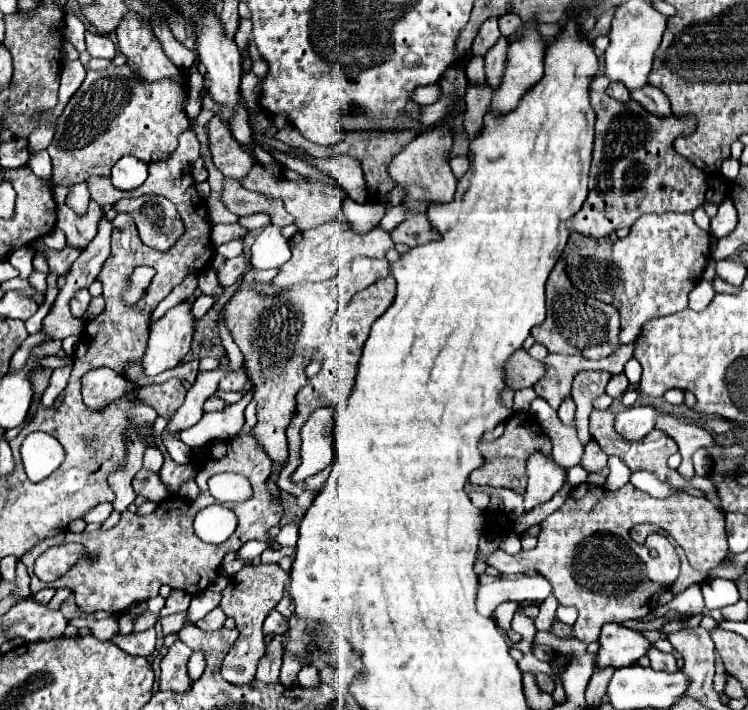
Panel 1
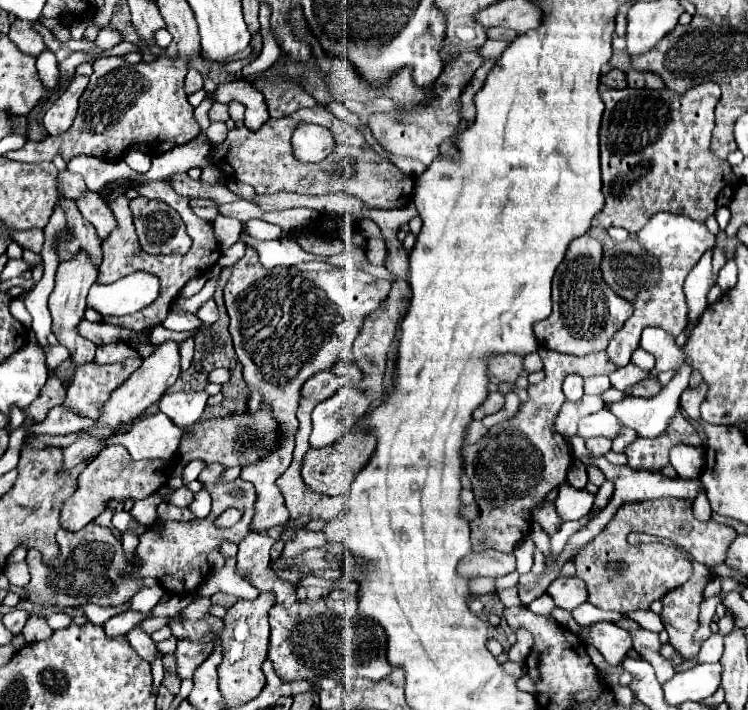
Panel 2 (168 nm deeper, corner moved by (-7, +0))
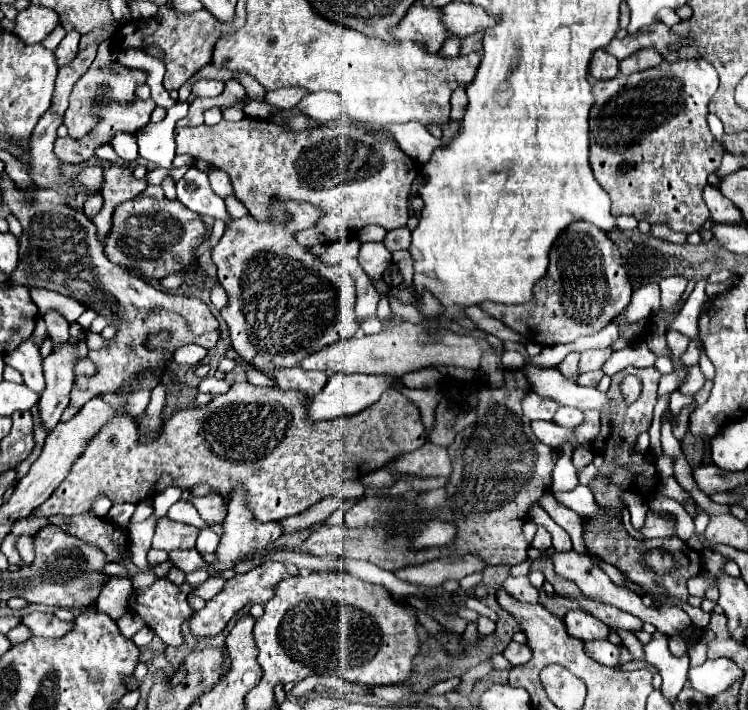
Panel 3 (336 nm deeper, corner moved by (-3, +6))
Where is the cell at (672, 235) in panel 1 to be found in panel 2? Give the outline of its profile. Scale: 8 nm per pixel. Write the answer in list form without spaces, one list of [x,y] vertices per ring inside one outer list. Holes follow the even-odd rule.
[[[658,212],[654,214],[648,224],[638,232],[638,244],[658,260],[660,264],[660,282],[654,284],[652,288],[638,292],[634,300],[634,314],[626,320],[626,324],[616,332],[612,342],[608,344],[606,352],[610,360],[618,366],[626,366],[630,362],[632,352],[638,348],[640,334],[646,326],[660,326],[668,330],[672,336],[678,336],[686,324],[688,324],[688,304],[686,304],[686,294],[684,294],[684,280],[688,272],[696,266],[700,256],[712,248],[716,242],[716,236],[706,228],[704,222],[692,220],[688,216],[680,214],[670,214],[670,212]]]

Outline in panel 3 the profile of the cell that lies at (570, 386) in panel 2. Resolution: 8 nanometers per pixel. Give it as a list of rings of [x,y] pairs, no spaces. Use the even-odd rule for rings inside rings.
[[[570,352],[564,362],[558,366],[558,370],[564,374],[564,376],[572,376],[576,370],[578,370],[578,360],[580,360],[580,354],[578,352]]]

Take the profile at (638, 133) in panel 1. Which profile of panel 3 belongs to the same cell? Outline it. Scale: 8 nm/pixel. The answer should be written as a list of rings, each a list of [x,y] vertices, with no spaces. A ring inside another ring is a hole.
[[[706,58],[664,62],[652,70],[600,80],[594,86],[594,106],[590,112],[590,166],[596,182],[610,194],[614,216],[634,216],[650,224],[666,224],[676,232],[696,232],[710,218],[702,198],[708,176],[720,166],[724,148],[712,136],[706,112],[718,88],[718,74]]]

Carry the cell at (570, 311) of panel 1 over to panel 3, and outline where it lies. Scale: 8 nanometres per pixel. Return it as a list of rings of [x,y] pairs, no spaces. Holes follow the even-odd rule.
[[[572,222],[560,238],[556,238],[552,250],[550,250],[550,264],[548,272],[540,282],[534,286],[534,298],[526,304],[492,304],[482,302],[480,308],[492,316],[502,320],[506,326],[510,326],[514,332],[522,334],[528,342],[538,342],[540,346],[552,346],[552,344],[568,344],[574,342],[578,336],[590,336],[602,330],[614,316],[618,316],[632,298],[632,286],[628,282],[626,266],[622,262],[622,254],[618,246],[596,226],[590,222]]]

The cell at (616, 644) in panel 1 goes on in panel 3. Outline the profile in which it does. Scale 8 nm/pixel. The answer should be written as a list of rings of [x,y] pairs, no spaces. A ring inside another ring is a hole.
[[[570,610],[564,616],[564,626],[568,630],[568,634],[572,634],[578,640],[604,640],[608,636],[608,626],[604,622],[600,622],[598,618],[594,618],[592,614],[584,612],[584,610]]]

